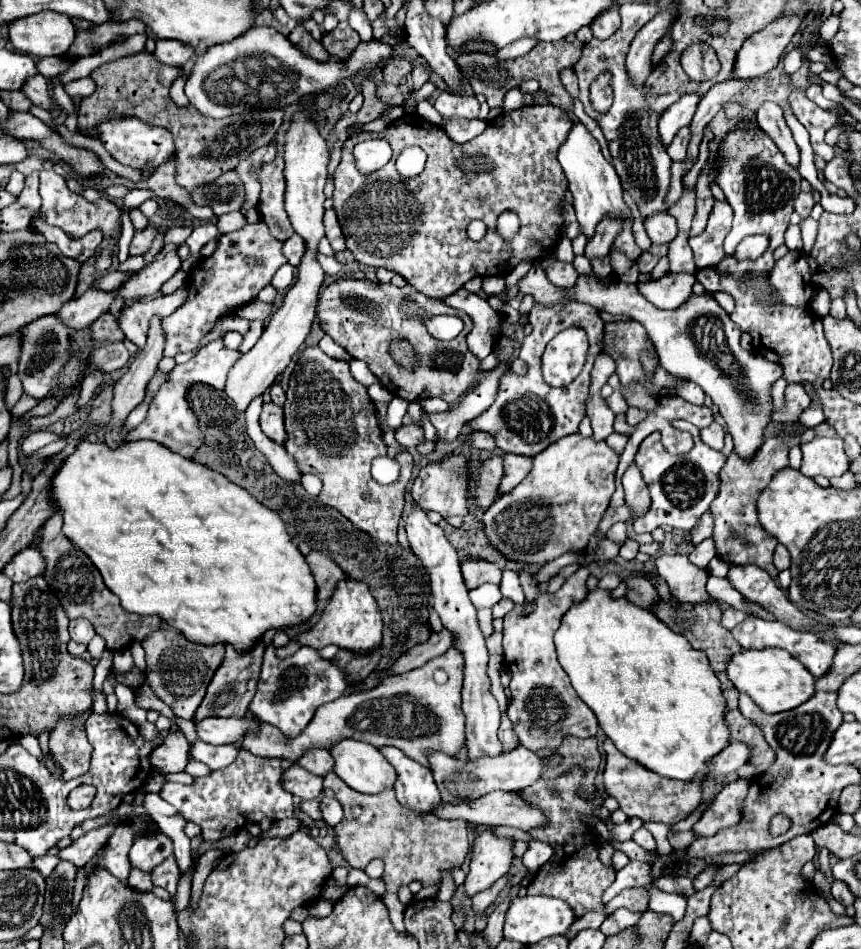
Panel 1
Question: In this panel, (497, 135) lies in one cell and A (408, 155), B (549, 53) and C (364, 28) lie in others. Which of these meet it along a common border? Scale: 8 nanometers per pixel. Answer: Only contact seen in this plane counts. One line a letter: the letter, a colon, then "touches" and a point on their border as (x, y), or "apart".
A: touches (418, 173)
B: touches (559, 107)
C: apart

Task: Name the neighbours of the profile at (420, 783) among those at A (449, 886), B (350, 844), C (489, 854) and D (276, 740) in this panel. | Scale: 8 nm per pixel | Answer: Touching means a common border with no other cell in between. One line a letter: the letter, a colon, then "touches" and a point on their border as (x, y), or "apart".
A: apart
B: touches (407, 806)
C: apart
D: touches (406, 755)

